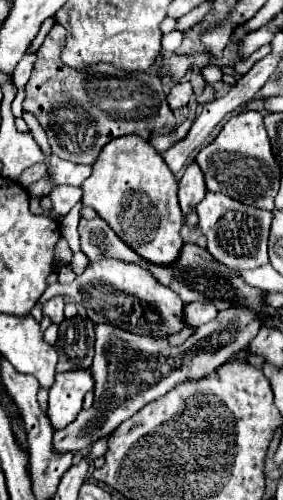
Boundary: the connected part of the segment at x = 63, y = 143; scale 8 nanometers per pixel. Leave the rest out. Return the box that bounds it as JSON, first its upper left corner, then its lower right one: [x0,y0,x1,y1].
[23,22,175,164]

